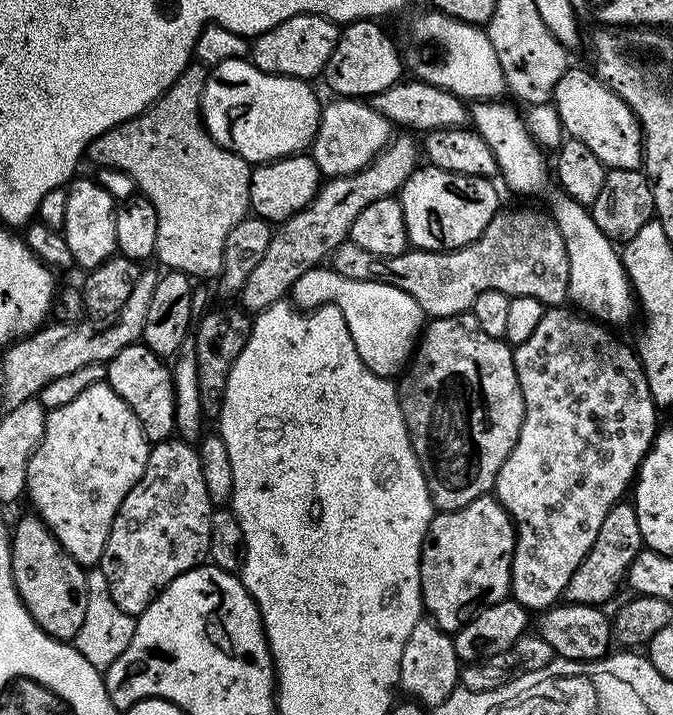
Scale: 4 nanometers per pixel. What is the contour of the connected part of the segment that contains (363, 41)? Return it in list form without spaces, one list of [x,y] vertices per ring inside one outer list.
[[[375,19],[353,20],[343,25],[334,54],[326,62],[322,80],[340,98],[370,98],[390,86],[400,83],[405,75],[404,64],[394,41],[388,37],[383,23]]]

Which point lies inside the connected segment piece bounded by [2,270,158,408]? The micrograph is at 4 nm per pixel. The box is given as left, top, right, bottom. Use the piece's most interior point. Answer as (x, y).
(55, 349)

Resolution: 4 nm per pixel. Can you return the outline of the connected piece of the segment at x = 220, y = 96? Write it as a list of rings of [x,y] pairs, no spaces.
[[[248,58],[222,62],[209,71],[202,94],[200,115],[204,118],[204,128],[214,138],[214,142],[235,152],[252,166],[264,164],[267,160],[277,160],[280,156],[303,153],[311,149],[322,111],[322,100],[316,97],[312,86],[307,80],[293,76],[275,76],[272,72],[258,70]]]

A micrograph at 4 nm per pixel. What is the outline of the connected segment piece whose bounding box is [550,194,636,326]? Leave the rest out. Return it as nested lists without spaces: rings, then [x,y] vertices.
[[[565,194],[558,195],[550,207],[550,215],[556,221],[558,230],[562,234],[564,249],[568,255],[568,296],[574,300],[581,311],[594,317],[601,323],[617,326],[626,321],[635,311],[636,303],[628,276],[625,274],[624,261],[617,245],[608,239],[594,222],[591,211],[585,205],[579,204]]]

